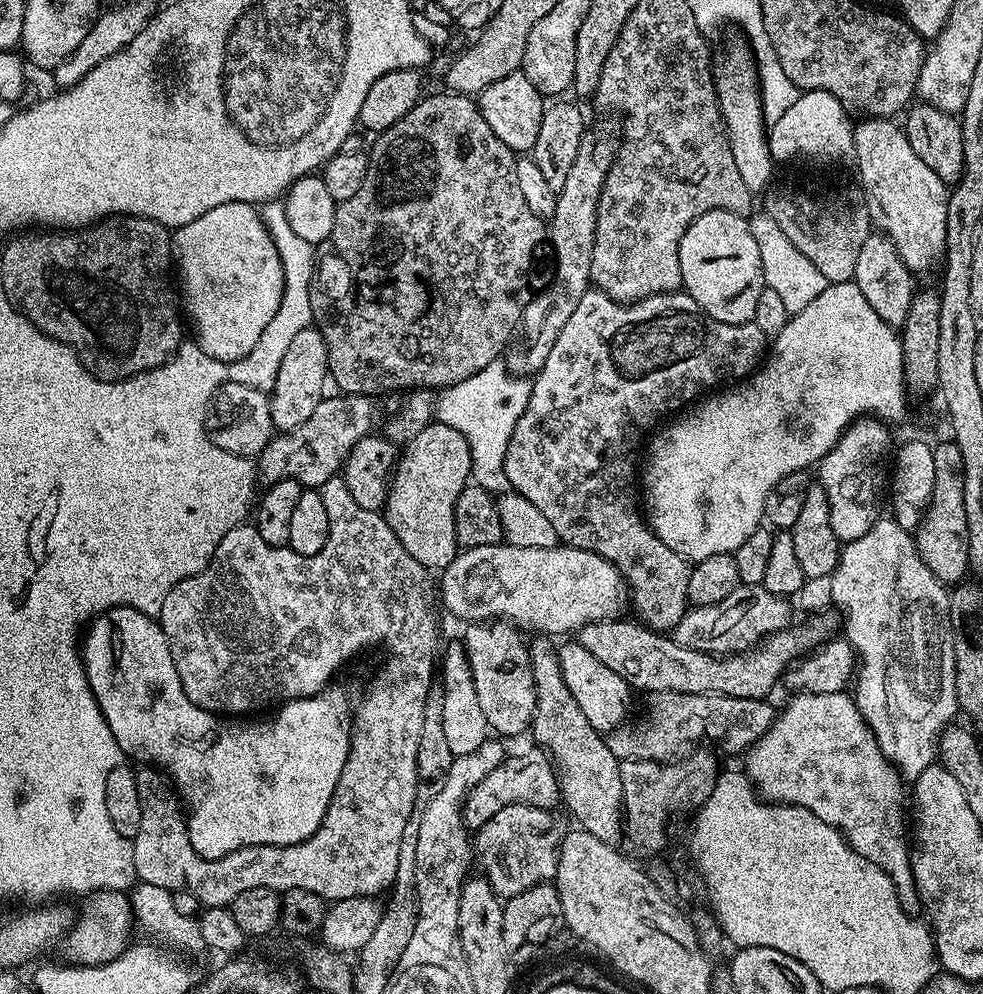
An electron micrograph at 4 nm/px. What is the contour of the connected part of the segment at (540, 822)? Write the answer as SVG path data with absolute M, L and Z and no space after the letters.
M507 804L474 832L474 856L480 860L479 871L484 879L490 882L490 886L501 898L507 898L514 894L522 894L522 890L530 890L535 884L546 884L555 881L558 870L558 858L560 857L560 843L566 835L564 820L550 808L539 808L529 804Z

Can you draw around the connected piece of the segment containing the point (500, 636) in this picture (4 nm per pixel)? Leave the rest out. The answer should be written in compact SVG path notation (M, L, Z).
M503 619L491 622L472 622L462 636L462 643L468 654L470 672L473 674L475 693L478 694L479 705L486 716L486 722L493 733L504 736L520 736L529 731L534 718L536 691L534 690L534 670L530 670L530 654L528 644L523 640L521 629L505 622Z

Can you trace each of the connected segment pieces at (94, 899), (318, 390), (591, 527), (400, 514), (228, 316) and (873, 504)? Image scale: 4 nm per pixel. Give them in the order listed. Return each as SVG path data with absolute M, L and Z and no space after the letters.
M107 888L105 892L87 893L84 905L79 905L76 922L62 941L67 963L105 964L111 960L119 960L133 939L134 917L131 899L123 891Z
M319 327L300 331L294 337L294 342L290 342L290 350L286 350L282 366L278 366L276 381L270 393L273 429L287 430L306 422L306 418L314 414L314 406L318 406L318 402L324 399L324 383L327 385L329 380L328 347Z
M592 286L589 287L586 294L582 294L582 299L578 301L578 307L574 310L574 314L570 314L570 318L566 318L566 326L562 326L562 334L558 334L558 342L554 342L554 350L550 350L550 358L546 358L542 370L537 372L532 380L532 392L528 395L528 405L522 414L522 418L518 418L518 426L514 426L514 434L510 438L504 459L509 489L518 493L522 498L534 502L534 506L538 506L538 510L542 510L542 514L550 521L550 526L554 526L554 534L561 545L590 550L612 563L626 581L631 603L632 600L636 603L637 614L635 613L635 615L638 617L639 623L653 628L656 632L671 633L672 628L678 626L678 622L682 622L684 613L690 607L688 587L690 586L690 574L693 565L685 560L682 554L670 550L670 546L666 546L666 542L659 540L652 533L652 529L648 527L645 517L642 515L641 505L638 503L637 481L636 484L632 481L632 475L635 472L637 475L638 472L636 451L639 448L641 451L642 441L645 437L673 410L683 409L689 402L695 401L705 390L715 389L731 380L739 382L751 376L760 367L765 356L766 338L762 334L762 330L758 330L756 324L751 322L747 324L718 322L714 318L710 318L710 314L703 312L698 306L698 302L694 302L694 298L690 298L688 293L683 290L679 292L659 292L657 296L647 296L632 304L622 304L619 300L610 298L605 292L601 292L599 288Z
M430 423L399 453L382 515L390 530L398 534L398 542L406 546L406 554L433 573L443 572L456 557L454 506L462 490L468 487L471 475L470 446L454 426Z
M226 202L222 206L214 206L214 210L206 210L202 218L194 218L194 222L186 222L181 228L171 233L174 253L175 271L180 271L178 292L184 295L182 312L192 323L194 342L206 354L223 364L241 360L262 338L266 326L270 326L270 318L278 314L278 306L284 293L284 271L278 258L278 250L272 241L261 209L255 204L246 202Z
M861 418L840 435L840 440L827 452L818 465L818 482L826 490L830 502L830 520L834 534L841 542L862 538L870 526L881 519L880 499L886 496L884 459L893 451L889 425L875 418Z

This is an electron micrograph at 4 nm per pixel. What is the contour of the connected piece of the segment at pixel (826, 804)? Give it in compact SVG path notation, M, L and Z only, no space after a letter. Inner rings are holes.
M847 691L831 692L830 694L818 694L817 692L802 692L793 695L793 700L785 706L772 721L772 725L768 727L768 732L762 734L762 738L758 738L755 744L748 749L743 757L744 765L742 771L749 780L752 781L756 793L760 795L760 799L768 801L770 804L793 804L794 806L802 806L806 810L810 810L814 814L818 814L818 818L822 818L822 822L826 822L830 826L834 826L843 834L849 846L858 854L862 854L862 858L866 858L870 862L874 862L874 866L878 866L881 870L892 877L896 892L900 895L902 906L909 910L915 909L918 904L916 894L916 883L912 877L912 858L910 855L910 828L904 825L904 788L902 777L896 771L895 766L888 761L882 754L882 750L878 746L878 742L874 738L874 734L870 730L870 726L864 720L863 714L858 710L855 699Z

